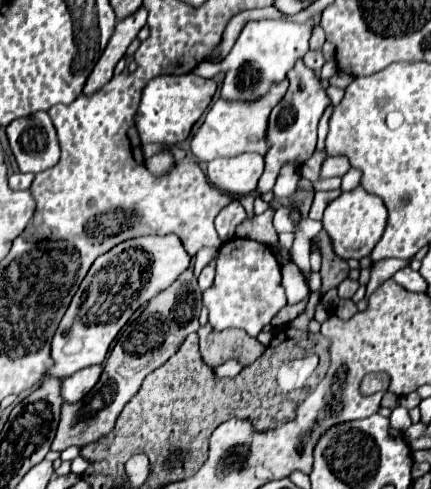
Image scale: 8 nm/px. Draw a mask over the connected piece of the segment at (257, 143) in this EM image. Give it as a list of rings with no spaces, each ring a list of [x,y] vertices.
[[[288,80],[272,86],[272,90],[256,100],[256,102],[230,102],[230,100],[216,100],[214,106],[208,110],[204,124],[198,128],[194,138],[190,140],[190,150],[200,162],[210,162],[214,158],[224,158],[224,156],[238,156],[242,152],[260,152],[264,154],[266,142],[264,142],[264,128],[268,124],[268,114],[270,110],[282,100],[284,92],[288,88]]]

